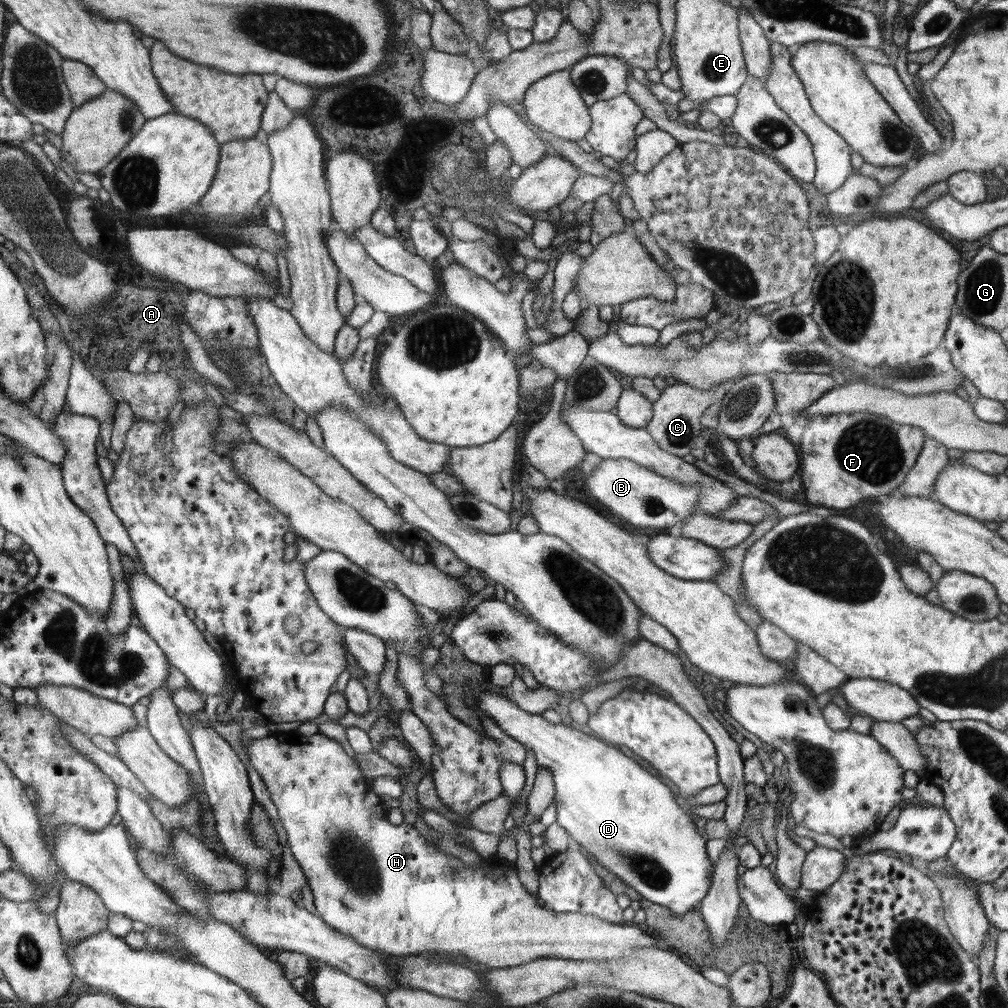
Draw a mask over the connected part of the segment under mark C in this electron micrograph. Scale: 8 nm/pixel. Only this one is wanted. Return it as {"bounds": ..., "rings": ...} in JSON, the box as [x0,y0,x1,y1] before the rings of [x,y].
{"bounds":[645,373,752,457],"rings":[[[742,373],[741,376],[737,376],[737,378],[733,378],[726,383],[712,386],[709,390],[697,390],[688,384],[680,383],[668,386],[662,391],[660,398],[652,403],[653,416],[645,430],[662,450],[681,457],[690,454],[690,451],[698,445],[702,432],[700,419],[706,408],[715,402],[721,402],[727,394],[728,388],[748,375],[752,374]]]}

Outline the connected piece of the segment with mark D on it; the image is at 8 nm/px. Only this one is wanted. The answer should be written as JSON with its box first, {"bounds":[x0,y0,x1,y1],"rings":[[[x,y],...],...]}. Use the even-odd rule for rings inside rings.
{"bounds":[476,690,713,915],"rings":[[[484,690],[480,692],[476,700],[480,710],[485,710],[486,716],[492,717],[492,719],[506,731],[506,734],[520,741],[520,743],[524,745],[524,748],[532,749],[532,753],[536,755],[536,763],[538,763],[538,766],[550,768],[552,775],[554,775],[554,785],[556,785],[554,800],[556,804],[557,822],[560,826],[564,827],[567,833],[580,845],[581,850],[586,854],[594,856],[602,866],[609,872],[616,874],[624,883],[634,888],[638,894],[642,894],[643,898],[668,908],[673,914],[684,915],[688,913],[707,896],[711,886],[711,875],[713,875],[713,863],[707,852],[708,841],[705,840],[706,838],[703,838],[704,836],[702,834],[697,832],[696,825],[694,825],[689,813],[684,811],[675,801],[674,797],[676,793],[668,781],[652,775],[650,772],[646,771],[646,769],[640,767],[634,759],[624,755],[618,747],[606,744],[604,741],[594,736],[594,734],[586,734],[580,727],[570,728],[570,726],[566,726],[566,724],[562,723],[552,724],[544,720],[540,714],[528,714],[528,712],[524,712],[522,708],[518,708],[509,697],[500,696],[500,694],[496,694],[496,692],[493,691]]]}

